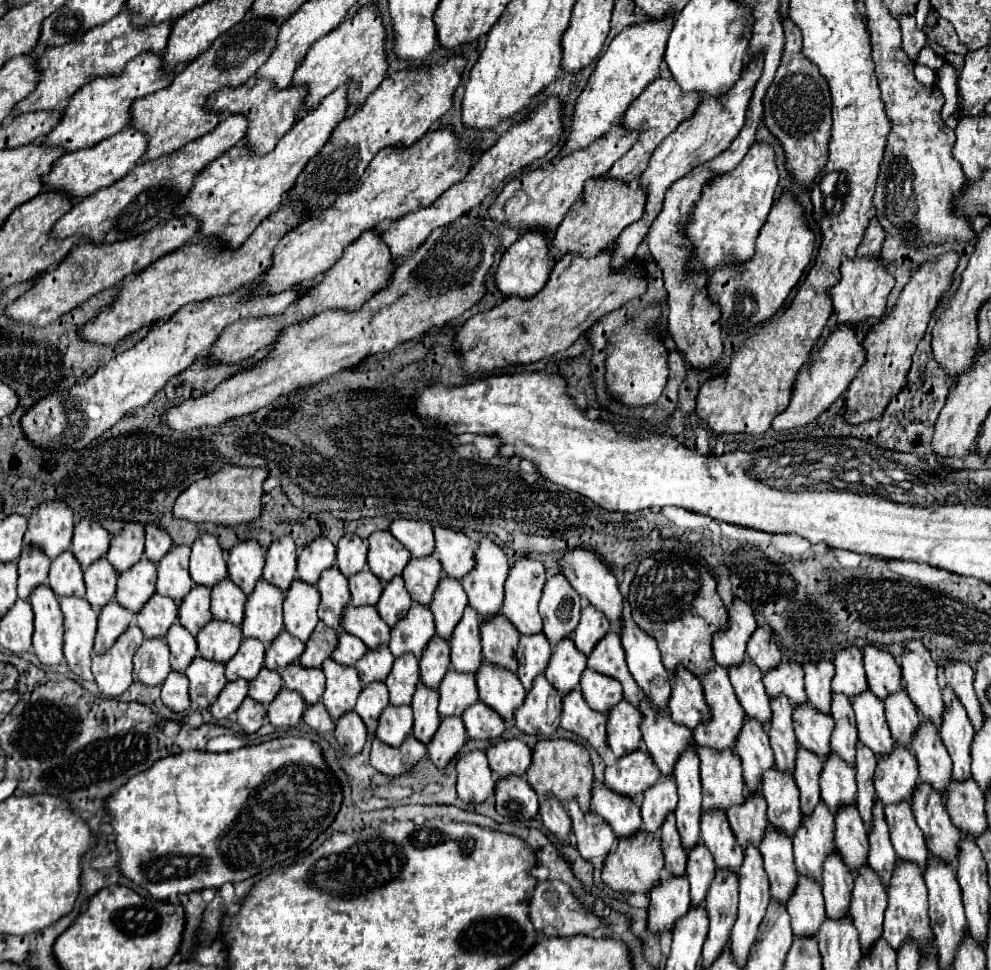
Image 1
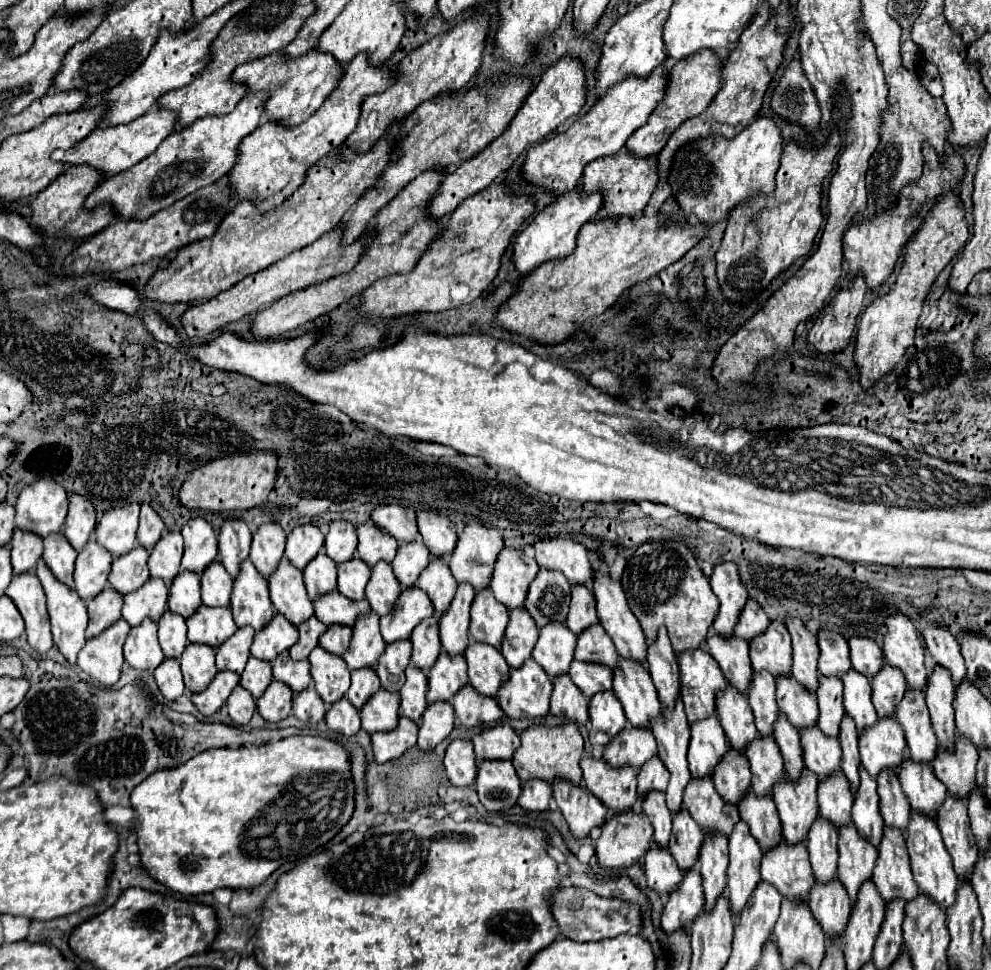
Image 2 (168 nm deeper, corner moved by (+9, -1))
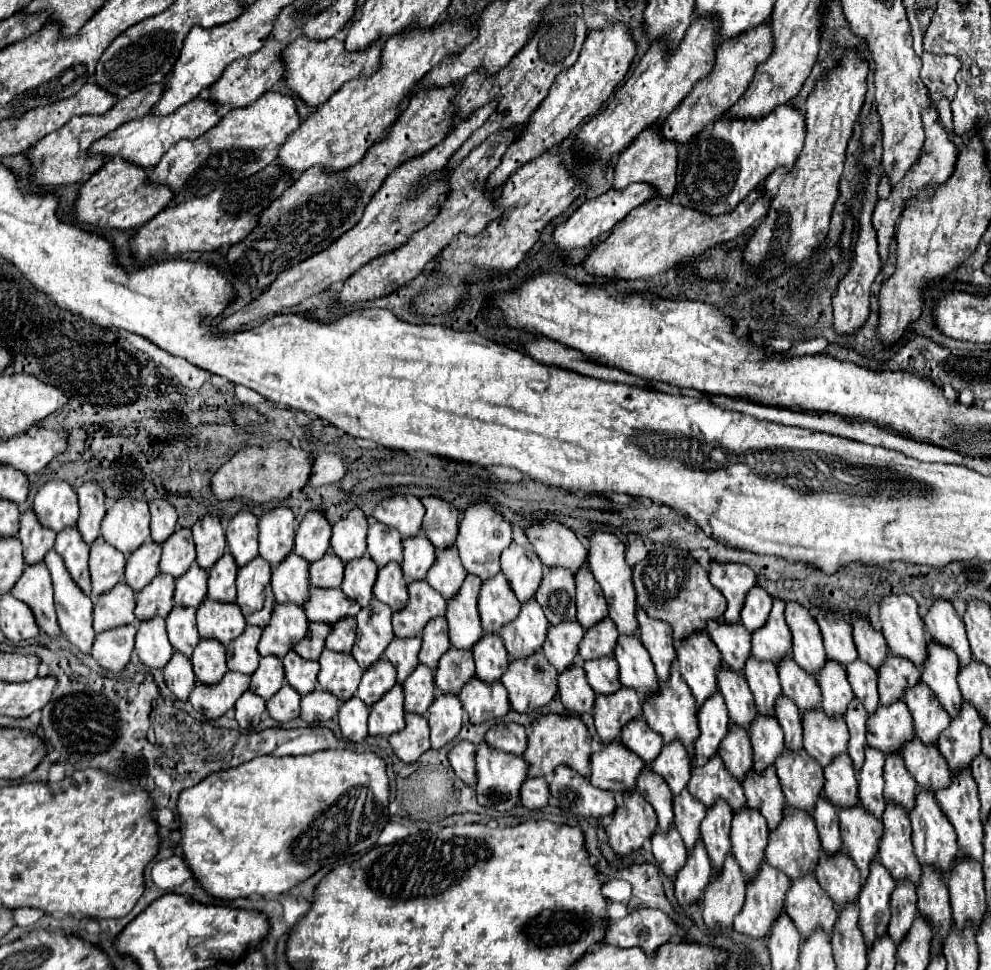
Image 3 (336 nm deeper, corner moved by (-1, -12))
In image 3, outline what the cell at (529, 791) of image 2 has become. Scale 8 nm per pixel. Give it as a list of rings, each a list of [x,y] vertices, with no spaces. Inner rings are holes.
[[[526,777],[522,787],[520,787],[520,801],[528,809],[542,809],[548,805],[550,791],[548,791],[548,781],[542,777]]]

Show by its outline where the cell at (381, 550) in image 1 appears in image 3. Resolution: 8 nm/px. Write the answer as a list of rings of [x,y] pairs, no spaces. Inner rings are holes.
[[[372,523],[368,529],[368,553],[378,567],[398,561],[402,563],[402,537],[396,529],[382,523]]]

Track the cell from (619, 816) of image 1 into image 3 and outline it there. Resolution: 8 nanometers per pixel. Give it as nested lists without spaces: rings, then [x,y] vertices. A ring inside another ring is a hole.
[[[620,739],[604,743],[600,751],[592,753],[590,757],[590,783],[612,791],[612,793],[626,793],[636,789],[636,777],[642,771],[644,761],[626,749]]]

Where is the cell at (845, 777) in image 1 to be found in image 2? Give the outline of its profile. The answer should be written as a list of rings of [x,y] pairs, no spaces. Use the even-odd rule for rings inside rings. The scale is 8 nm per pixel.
[[[818,726],[808,730],[808,734],[800,734],[800,736],[804,748],[804,764],[810,772],[818,776],[818,782],[830,778],[840,770],[842,754],[840,754],[838,738],[824,738]]]

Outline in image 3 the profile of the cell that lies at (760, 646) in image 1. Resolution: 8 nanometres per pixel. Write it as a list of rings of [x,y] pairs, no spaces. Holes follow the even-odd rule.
[[[754,585],[746,595],[746,601],[744,601],[744,607],[740,613],[740,621],[752,633],[762,623],[766,623],[770,609],[772,609],[772,597],[768,595],[768,591],[764,587]]]

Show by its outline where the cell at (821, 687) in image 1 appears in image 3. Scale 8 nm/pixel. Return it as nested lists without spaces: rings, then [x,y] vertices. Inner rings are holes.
[[[788,601],[786,603],[786,623],[792,631],[794,661],[808,673],[816,673],[826,661],[824,643],[822,643],[822,635],[820,635],[816,619],[804,605],[796,601]]]

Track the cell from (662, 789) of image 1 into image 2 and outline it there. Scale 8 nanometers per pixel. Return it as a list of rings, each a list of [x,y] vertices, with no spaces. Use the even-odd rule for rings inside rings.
[[[652,758],[652,762],[646,762],[640,768],[638,774],[638,800],[644,800],[652,790],[664,792],[668,786],[668,770],[660,762],[660,758]]]

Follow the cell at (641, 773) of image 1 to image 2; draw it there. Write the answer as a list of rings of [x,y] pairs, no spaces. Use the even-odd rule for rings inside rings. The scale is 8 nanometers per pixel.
[[[626,726],[626,730],[606,746],[602,760],[612,768],[630,766],[640,770],[640,766],[652,756],[656,756],[656,740],[652,738],[652,732],[632,730],[632,726]]]

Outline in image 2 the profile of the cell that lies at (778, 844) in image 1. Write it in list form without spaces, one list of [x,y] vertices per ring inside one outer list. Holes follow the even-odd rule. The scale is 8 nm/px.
[[[752,792],[738,804],[740,820],[748,824],[750,834],[766,854],[778,842],[782,842],[782,824],[776,806],[770,798],[752,798]]]

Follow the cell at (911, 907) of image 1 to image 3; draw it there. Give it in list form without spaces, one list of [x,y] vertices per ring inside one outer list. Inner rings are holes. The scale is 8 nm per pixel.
[[[886,803],[886,811],[882,815],[884,831],[878,843],[878,859],[886,869],[890,869],[896,881],[920,879],[920,863],[914,857],[912,841],[910,841],[910,819],[906,809],[896,803]]]

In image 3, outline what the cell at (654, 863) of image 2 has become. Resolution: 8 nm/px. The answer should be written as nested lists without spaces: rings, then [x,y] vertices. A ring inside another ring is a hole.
[[[674,825],[668,829],[668,833],[662,833],[660,829],[652,835],[652,853],[664,873],[668,877],[674,877],[678,869],[686,863],[686,847],[682,843],[680,833],[674,829]]]

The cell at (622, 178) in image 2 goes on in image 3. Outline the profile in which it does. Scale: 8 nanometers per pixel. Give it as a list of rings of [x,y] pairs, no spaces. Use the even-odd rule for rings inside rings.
[[[660,123],[652,125],[650,129],[646,129],[644,133],[638,135],[638,139],[634,143],[628,145],[628,149],[624,149],[618,155],[616,161],[616,173],[614,173],[614,189],[624,189],[630,183],[638,183],[638,181],[646,181],[650,185],[654,185],[658,189],[660,197],[672,197],[674,187],[676,187],[676,165],[678,165],[678,143],[672,139],[666,139],[660,131]]]

